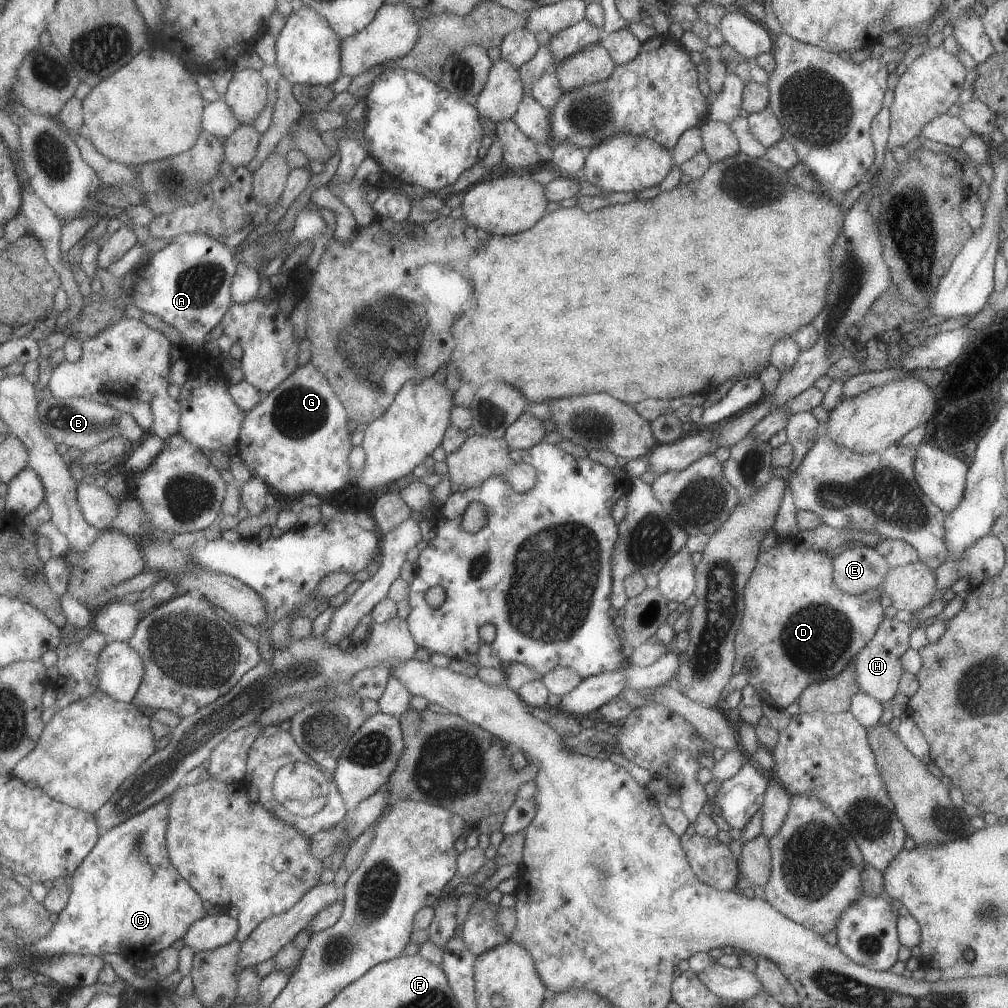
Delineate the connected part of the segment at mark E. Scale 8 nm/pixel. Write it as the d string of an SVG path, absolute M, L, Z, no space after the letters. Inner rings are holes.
M869 546L841 549L832 560L832 579L841 592L858 595L879 588L890 566Z

